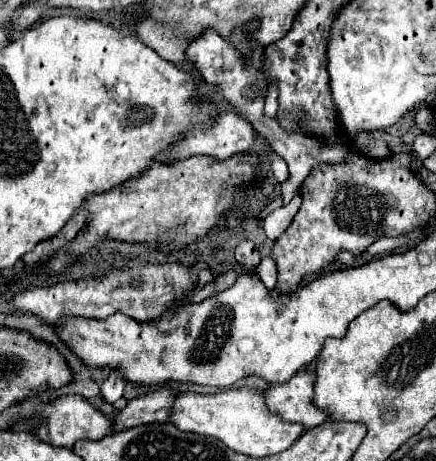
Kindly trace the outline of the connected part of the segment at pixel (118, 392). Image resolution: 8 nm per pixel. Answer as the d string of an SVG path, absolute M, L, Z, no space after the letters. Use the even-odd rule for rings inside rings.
M113 368L111 374L109 374L109 378L107 378L107 380L103 382L103 386L101 386L101 394L103 394L103 398L109 400L109 402L113 404L115 400L119 400L119 398L123 396L125 384L127 384L125 374L123 374L119 368Z

